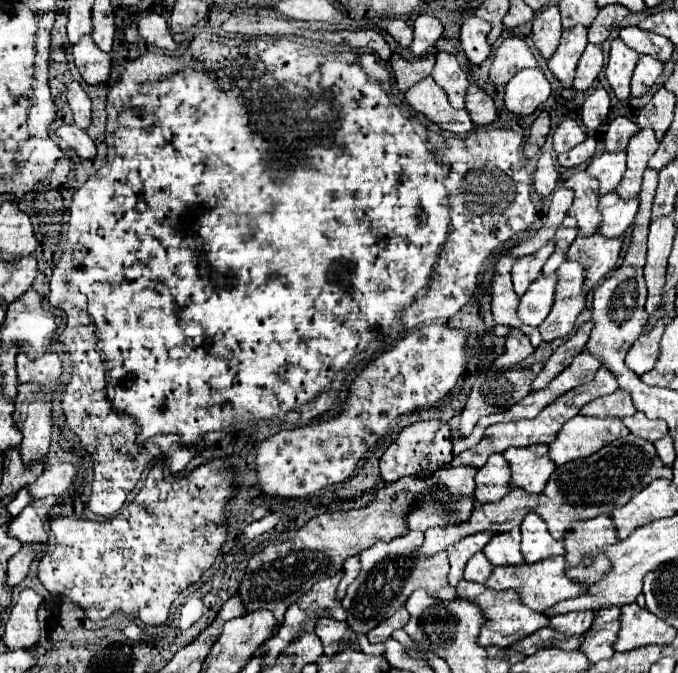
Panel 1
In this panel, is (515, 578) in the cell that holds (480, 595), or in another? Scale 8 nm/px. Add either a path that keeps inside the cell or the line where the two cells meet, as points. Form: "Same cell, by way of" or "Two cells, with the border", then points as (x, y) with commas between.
Two cells, with the border (483, 583), (483, 585), (487, 586), (489, 589), (497, 591), (514, 589), (520, 595), (522, 602), (528, 608), (531, 608), (536, 612), (544, 613)

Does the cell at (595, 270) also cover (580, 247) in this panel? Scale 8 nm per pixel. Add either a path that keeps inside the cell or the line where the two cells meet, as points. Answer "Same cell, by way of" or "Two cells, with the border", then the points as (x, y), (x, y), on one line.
Same cell, by way of (595, 256)

